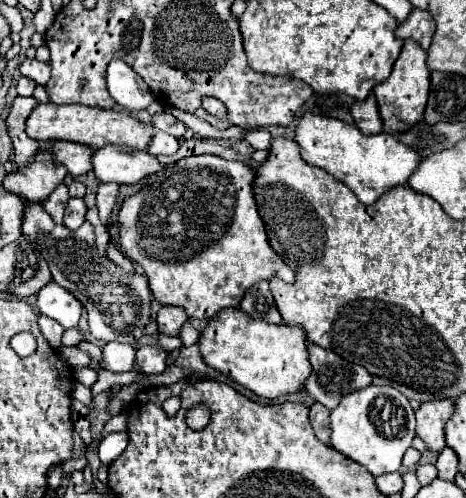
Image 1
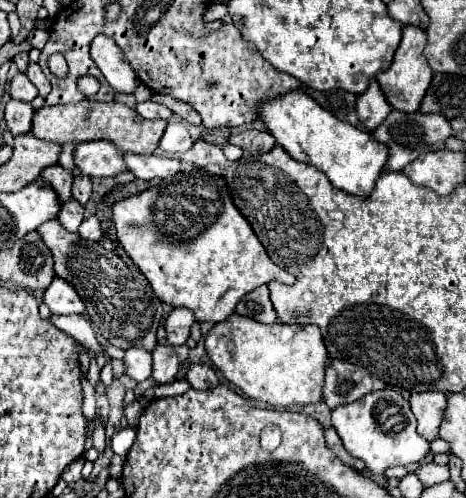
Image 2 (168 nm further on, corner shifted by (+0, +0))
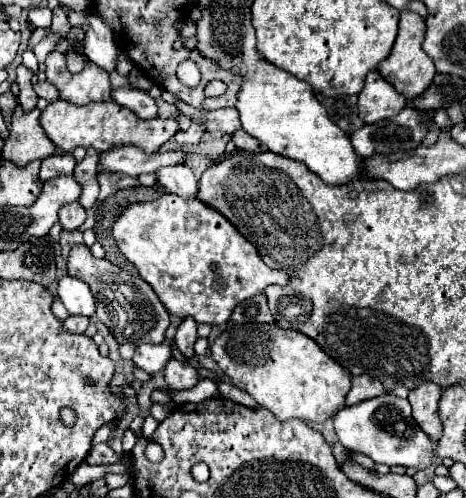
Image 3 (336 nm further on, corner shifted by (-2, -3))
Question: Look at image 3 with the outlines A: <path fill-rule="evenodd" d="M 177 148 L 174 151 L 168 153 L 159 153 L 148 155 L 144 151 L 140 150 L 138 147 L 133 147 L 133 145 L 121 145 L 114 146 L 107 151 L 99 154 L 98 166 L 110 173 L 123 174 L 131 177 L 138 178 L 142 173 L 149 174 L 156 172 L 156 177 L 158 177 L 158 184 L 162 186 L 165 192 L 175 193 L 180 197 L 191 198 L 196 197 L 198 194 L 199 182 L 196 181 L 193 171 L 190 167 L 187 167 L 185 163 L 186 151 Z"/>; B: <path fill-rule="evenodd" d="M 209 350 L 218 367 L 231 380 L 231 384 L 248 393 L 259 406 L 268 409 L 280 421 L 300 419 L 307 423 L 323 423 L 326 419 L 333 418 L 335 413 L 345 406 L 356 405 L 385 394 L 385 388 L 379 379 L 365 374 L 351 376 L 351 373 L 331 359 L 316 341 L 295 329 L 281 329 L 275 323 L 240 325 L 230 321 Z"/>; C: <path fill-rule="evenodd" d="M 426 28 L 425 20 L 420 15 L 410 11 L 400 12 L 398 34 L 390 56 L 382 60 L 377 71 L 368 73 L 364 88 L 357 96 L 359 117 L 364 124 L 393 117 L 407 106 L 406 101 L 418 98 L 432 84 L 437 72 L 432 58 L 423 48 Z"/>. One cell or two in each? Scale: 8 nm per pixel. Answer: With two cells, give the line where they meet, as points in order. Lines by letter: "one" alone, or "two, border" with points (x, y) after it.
A: two, border (183, 164), (161, 166), (155, 171)
B: two, border (351, 376), (349, 389), (344, 397), (345, 405)
C: two, border (377, 70), (391, 86), (407, 100)

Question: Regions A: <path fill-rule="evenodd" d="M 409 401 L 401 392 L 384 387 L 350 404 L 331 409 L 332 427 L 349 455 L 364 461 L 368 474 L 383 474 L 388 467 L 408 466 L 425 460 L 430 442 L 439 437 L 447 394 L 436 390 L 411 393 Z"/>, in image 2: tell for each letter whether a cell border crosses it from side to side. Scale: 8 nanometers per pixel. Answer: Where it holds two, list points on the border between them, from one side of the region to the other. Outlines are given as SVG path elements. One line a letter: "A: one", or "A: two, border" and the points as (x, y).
A: two, border (409, 401), (411, 412), (416, 420), (416, 430), (429, 443)

